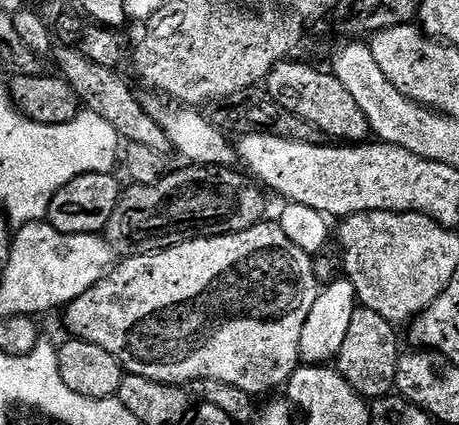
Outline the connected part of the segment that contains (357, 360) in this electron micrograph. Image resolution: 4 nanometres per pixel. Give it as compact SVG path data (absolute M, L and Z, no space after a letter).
M355 308L344 347L340 347L336 358L336 368L361 397L377 399L387 396L394 389L400 356L398 333L394 329L397 328L388 319L384 319L384 315L376 315L376 311L371 309Z

